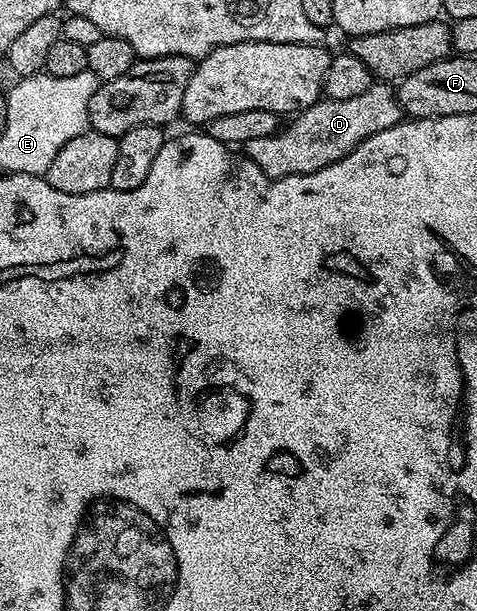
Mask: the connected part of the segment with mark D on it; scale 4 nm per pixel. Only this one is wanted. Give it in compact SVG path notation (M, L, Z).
M383 80L372 81L361 96L353 96L349 100L333 100L324 97L318 102L314 102L308 110L301 110L290 119L288 124L280 125L279 130L273 136L261 136L257 140L249 140L245 143L245 153L261 172L268 174L270 178L284 178L294 174L308 174L317 172L353 152L369 136L377 136L377 132L385 132L385 128L393 128L399 122L404 121L405 113L398 100L396 87Z

